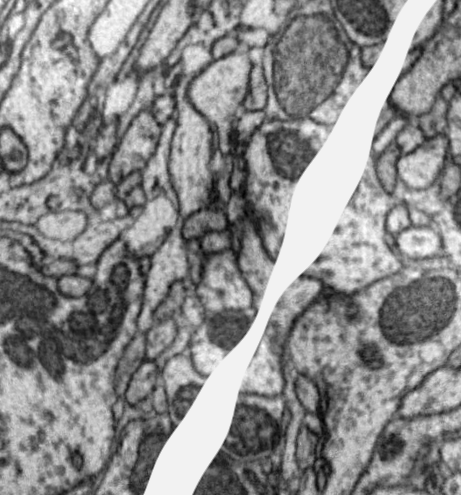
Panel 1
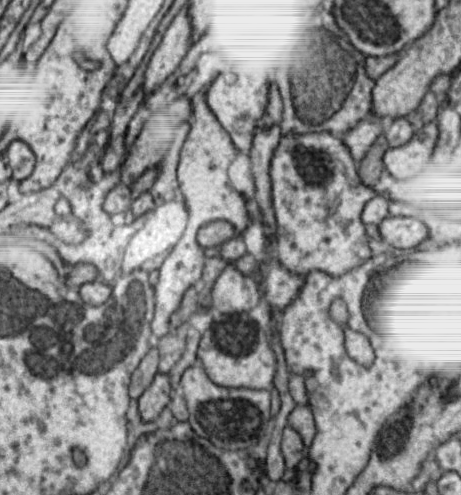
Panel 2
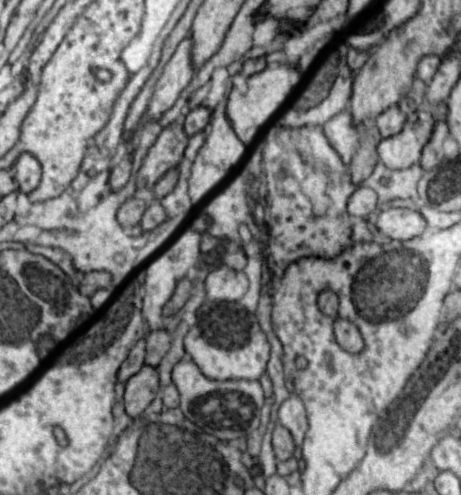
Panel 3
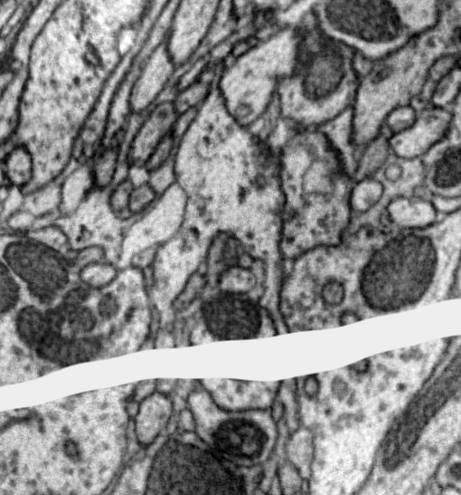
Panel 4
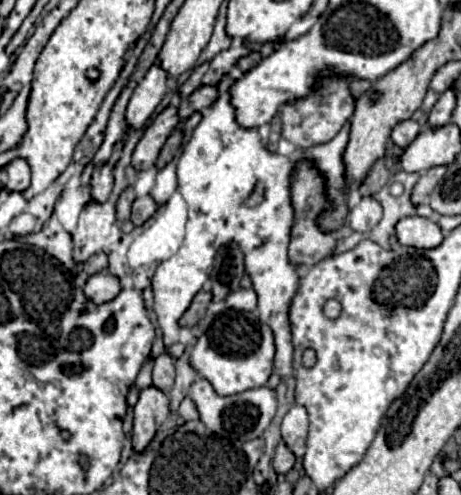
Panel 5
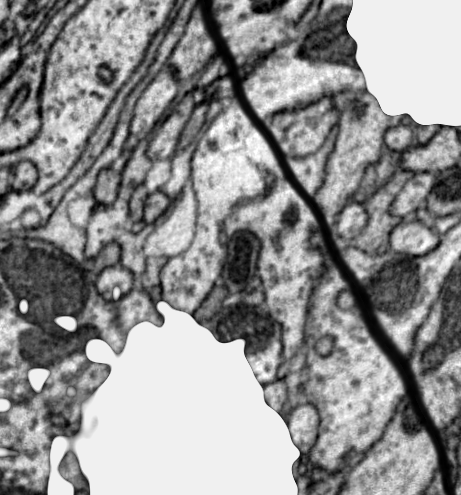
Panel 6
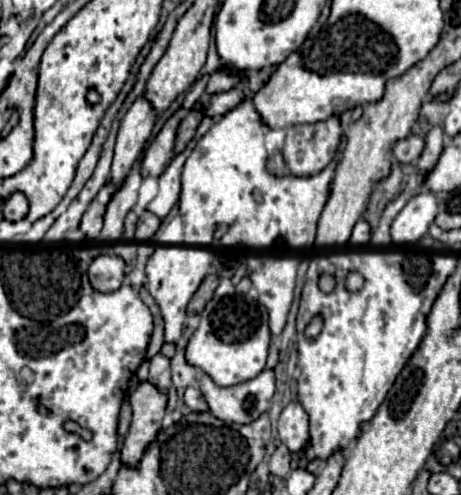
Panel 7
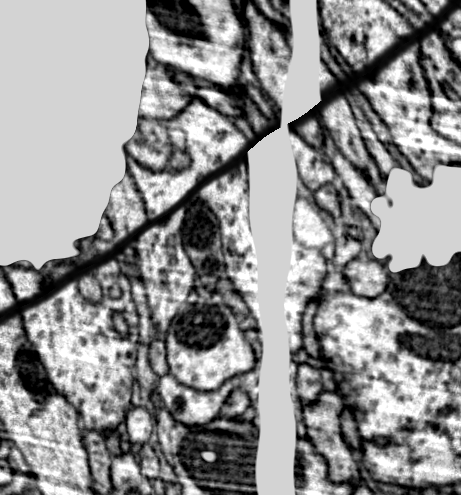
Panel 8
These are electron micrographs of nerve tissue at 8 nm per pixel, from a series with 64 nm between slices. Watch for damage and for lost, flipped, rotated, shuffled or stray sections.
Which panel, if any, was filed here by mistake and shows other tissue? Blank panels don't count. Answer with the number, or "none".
none

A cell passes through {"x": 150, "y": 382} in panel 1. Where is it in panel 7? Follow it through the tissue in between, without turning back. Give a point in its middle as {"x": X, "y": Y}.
{"x": 149, "y": 406}

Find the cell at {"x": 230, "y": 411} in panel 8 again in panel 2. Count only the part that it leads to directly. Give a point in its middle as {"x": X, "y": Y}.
{"x": 179, "y": 407}

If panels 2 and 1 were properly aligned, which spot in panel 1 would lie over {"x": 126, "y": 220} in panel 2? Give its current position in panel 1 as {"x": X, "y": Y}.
{"x": 116, "y": 214}

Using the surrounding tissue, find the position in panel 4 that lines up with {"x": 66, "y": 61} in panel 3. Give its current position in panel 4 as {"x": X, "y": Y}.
{"x": 56, "y": 35}

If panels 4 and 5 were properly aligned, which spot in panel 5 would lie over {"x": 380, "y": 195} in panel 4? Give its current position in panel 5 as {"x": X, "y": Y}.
{"x": 382, "y": 214}

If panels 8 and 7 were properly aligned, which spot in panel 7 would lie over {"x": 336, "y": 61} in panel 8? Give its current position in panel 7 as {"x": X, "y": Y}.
{"x": 151, "y": 51}

